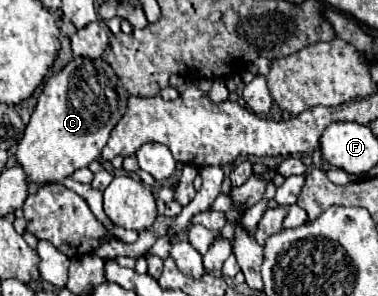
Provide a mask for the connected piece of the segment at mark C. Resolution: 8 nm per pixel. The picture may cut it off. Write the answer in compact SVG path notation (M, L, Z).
M74 58L68 62L56 76L48 78L38 104L32 112L32 118L24 130L22 140L16 148L16 160L26 172L28 184L50 184L68 178L74 170L88 166L92 160L100 158L102 148L108 142L108 136L112 128L118 124L126 110L128 94L120 88L118 76L112 72L112 68L104 60L88 60L88 58Z

